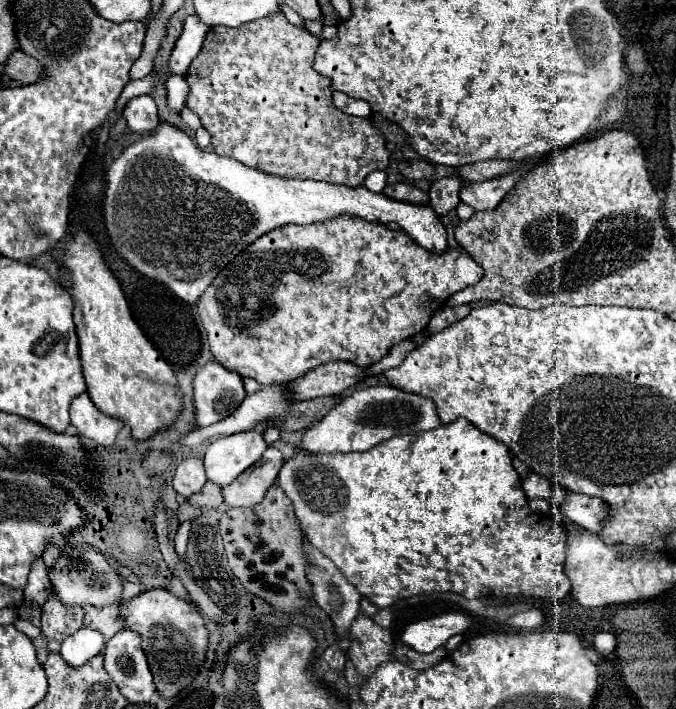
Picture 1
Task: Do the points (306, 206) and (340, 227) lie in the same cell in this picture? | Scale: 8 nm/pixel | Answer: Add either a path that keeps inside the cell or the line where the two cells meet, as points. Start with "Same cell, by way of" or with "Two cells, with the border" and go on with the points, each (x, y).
Two cells, with the border (274, 229), (279, 229), (289, 224), (309, 225), (332, 221), (332, 219), (336, 219), (341, 215), (360, 217), (360, 219), (380, 224)

